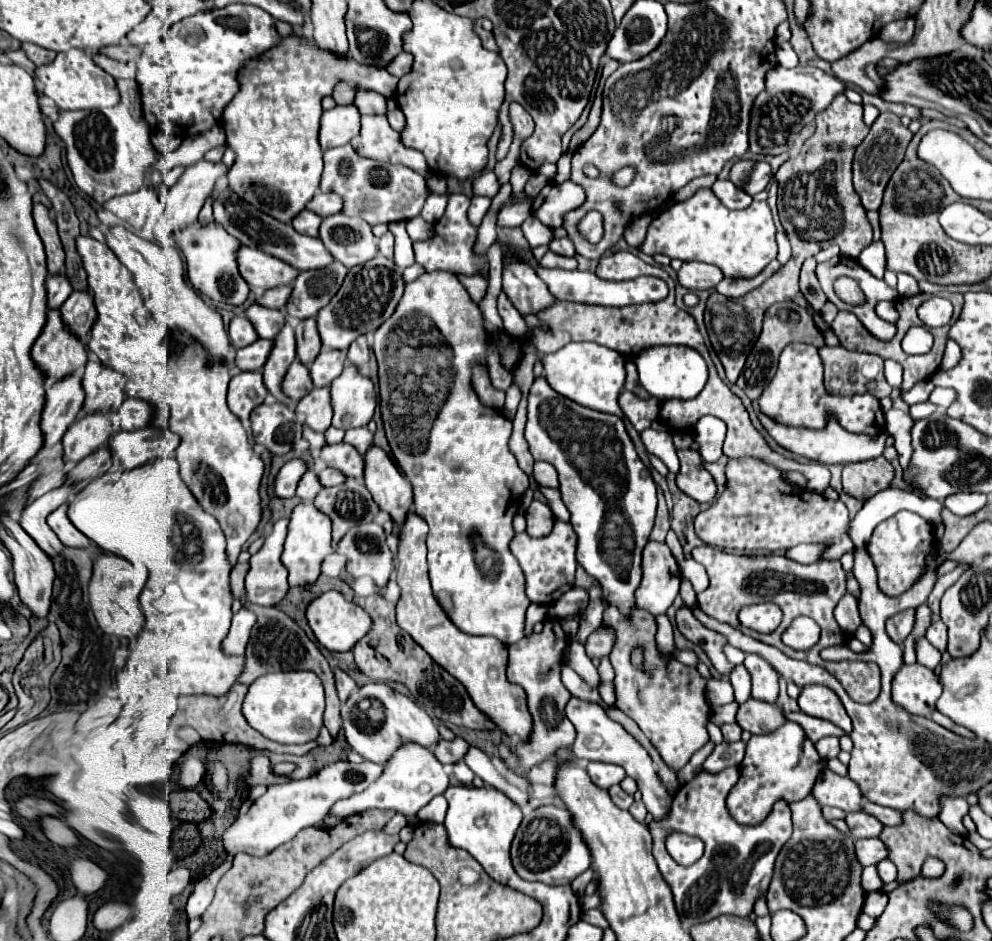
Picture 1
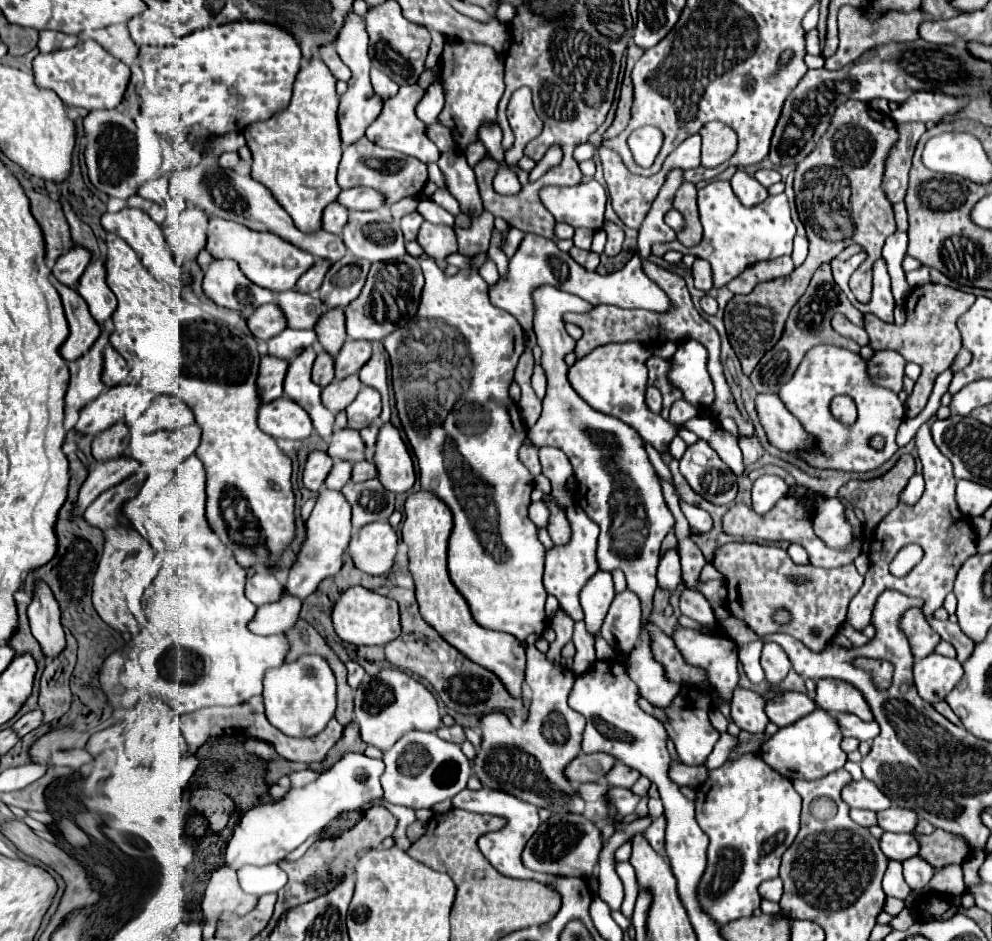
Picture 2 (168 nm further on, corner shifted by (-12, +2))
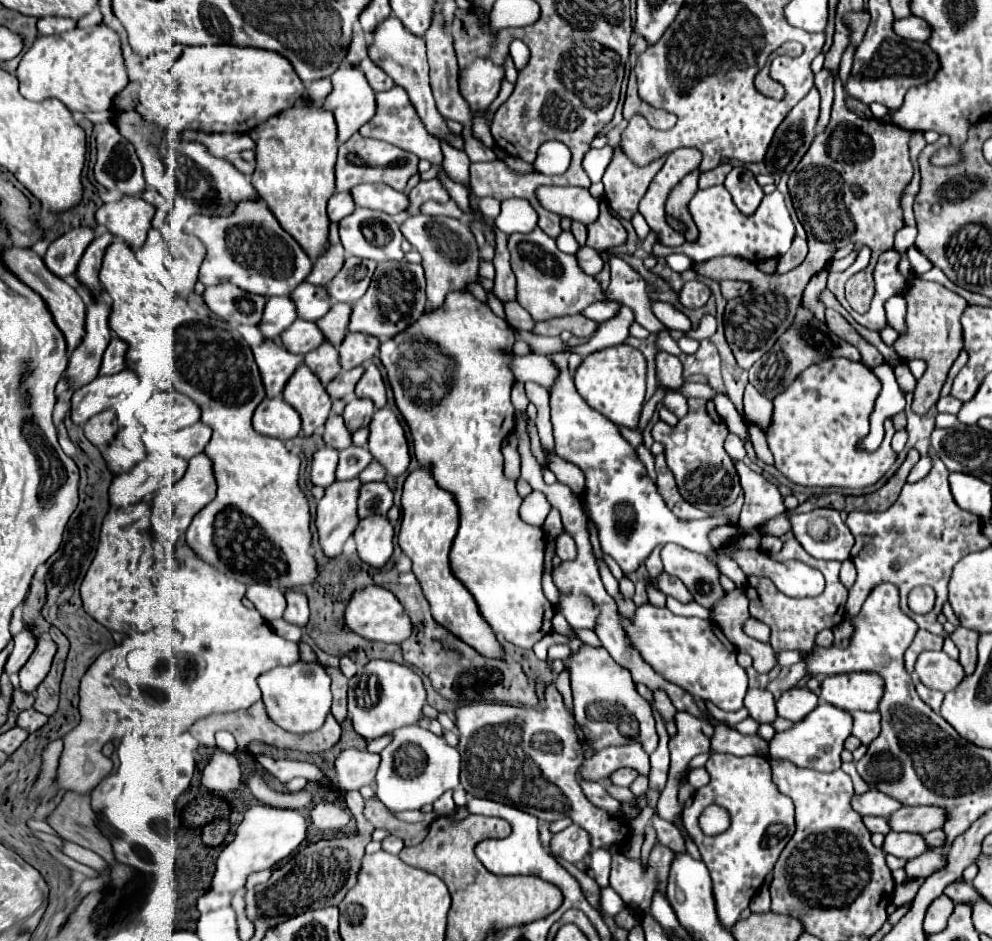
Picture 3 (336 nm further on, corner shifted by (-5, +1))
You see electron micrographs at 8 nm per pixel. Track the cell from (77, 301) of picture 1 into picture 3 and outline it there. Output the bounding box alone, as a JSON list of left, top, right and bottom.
[75,233,113,293]

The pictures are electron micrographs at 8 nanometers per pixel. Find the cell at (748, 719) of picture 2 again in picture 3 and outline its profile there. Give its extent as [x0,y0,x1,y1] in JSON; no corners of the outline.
[745,689,777,723]

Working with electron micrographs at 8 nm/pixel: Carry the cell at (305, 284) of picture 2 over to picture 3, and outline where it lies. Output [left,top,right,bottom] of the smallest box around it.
[307,243,345,285]

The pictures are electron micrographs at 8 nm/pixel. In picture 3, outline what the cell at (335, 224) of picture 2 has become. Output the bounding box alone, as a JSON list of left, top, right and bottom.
[327,193,355,221]

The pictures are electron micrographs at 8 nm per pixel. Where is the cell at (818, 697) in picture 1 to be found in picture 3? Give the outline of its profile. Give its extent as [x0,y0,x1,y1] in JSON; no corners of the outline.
[821,673,883,711]

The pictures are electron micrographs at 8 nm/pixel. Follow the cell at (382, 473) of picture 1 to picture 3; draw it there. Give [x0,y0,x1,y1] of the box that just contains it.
[369,407,411,477]

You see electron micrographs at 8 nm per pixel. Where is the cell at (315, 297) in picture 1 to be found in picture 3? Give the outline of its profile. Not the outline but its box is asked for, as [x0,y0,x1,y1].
[327,257,377,303]

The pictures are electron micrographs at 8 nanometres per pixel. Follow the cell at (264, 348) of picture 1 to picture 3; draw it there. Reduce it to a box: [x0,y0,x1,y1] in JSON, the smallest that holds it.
[281,319,325,355]

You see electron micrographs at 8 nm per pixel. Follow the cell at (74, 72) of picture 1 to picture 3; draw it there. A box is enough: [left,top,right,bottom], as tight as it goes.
[17,23,129,113]

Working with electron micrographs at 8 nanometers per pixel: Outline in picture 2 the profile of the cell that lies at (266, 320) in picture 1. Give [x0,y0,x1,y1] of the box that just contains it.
[278,290,324,330]

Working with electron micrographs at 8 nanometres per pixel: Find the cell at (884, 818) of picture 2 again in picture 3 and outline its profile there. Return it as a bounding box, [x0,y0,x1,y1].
[889,807,947,833]

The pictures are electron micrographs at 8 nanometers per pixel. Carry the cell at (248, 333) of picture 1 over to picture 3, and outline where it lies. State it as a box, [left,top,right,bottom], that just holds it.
[259,297,297,339]

